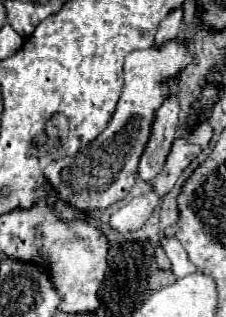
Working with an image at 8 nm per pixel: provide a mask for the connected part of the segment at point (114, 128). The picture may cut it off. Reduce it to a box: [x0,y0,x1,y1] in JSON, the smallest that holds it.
[44,40,192,212]

